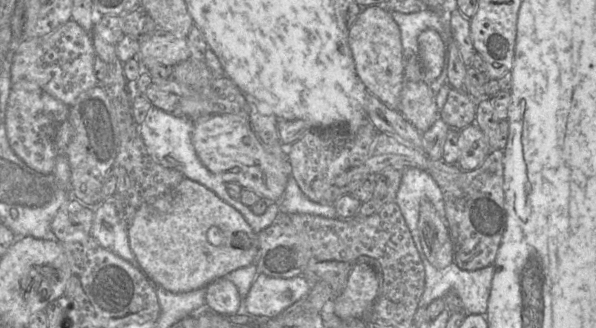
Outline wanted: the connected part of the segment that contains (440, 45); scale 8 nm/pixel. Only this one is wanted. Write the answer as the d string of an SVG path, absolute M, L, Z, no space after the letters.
M426 29L418 37L424 80L431 83L442 70L446 56L446 46L440 34L434 29Z

